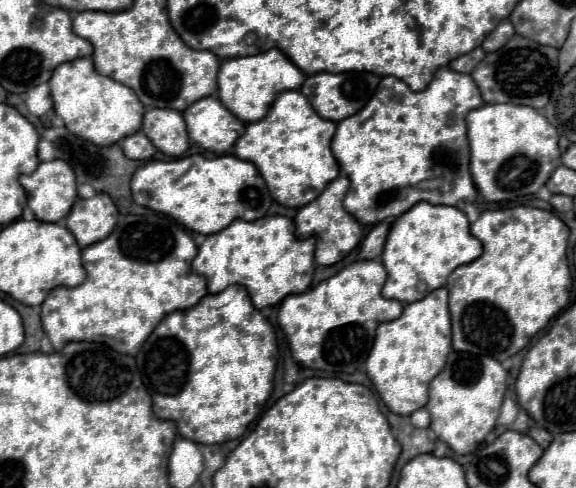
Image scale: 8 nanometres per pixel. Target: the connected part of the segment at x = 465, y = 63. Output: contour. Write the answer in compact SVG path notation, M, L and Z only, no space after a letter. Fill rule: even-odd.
M478 47L478 49L470 51L468 55L462 55L462 57L454 59L454 61L450 63L450 69L458 71L458 73L470 73L470 71L476 67L476 63L480 63L480 59L484 59L484 55L486 55L486 53Z

